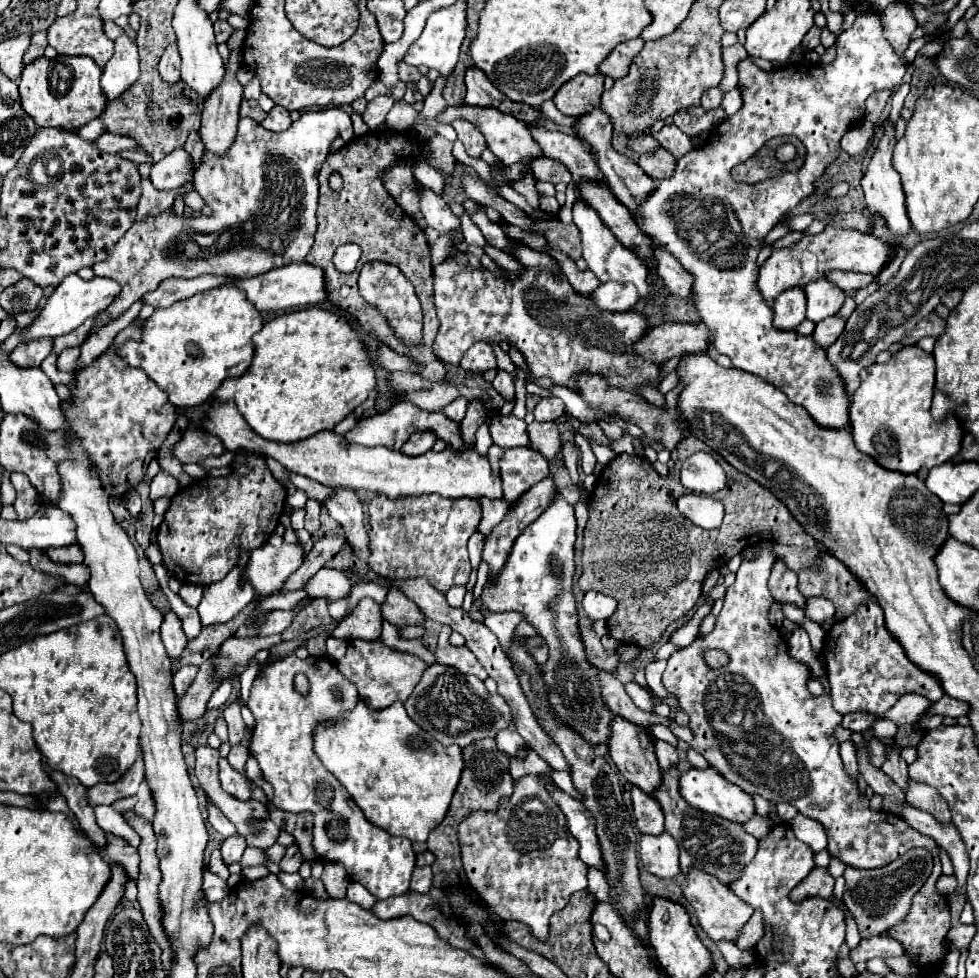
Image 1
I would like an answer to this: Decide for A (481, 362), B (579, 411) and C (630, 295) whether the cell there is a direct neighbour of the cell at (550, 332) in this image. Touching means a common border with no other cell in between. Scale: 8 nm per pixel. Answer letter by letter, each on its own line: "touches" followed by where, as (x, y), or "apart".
A: touches (470, 347)
B: touches (565, 386)
C: touches (604, 309)

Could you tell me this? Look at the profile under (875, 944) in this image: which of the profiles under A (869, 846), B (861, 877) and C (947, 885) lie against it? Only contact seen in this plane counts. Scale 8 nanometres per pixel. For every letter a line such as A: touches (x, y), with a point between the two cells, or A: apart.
A: touches (899, 942)
B: touches (874, 936)
C: apart

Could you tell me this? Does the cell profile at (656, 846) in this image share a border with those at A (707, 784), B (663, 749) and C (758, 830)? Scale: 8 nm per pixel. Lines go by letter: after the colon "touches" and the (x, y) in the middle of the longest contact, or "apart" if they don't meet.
A: apart
B: apart
C: apart

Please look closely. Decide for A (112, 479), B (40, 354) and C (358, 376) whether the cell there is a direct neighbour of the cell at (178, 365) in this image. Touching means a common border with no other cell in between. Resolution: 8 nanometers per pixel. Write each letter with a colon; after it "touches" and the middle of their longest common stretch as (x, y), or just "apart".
A: touches (146, 375)
B: apart
C: touches (247, 367)

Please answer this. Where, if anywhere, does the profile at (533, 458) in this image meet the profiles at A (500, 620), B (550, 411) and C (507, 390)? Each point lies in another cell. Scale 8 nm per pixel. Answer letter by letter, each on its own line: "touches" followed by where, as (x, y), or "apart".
A: apart
B: apart
C: apart

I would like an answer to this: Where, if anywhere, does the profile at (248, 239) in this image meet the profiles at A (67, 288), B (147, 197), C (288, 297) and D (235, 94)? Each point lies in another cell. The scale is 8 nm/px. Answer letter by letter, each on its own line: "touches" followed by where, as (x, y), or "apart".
A: touches (112, 279)
B: touches (152, 215)
C: touches (268, 271)
D: touches (229, 147)

